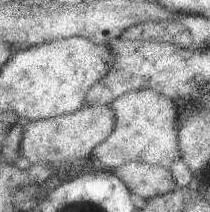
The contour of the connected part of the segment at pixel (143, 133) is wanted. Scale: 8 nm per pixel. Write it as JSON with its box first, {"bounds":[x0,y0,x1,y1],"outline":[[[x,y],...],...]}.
{"bounds":[91,89,182,172],"outline":[[[138,89],[115,99],[111,107],[117,116],[116,128],[108,140],[91,152],[91,158],[100,168],[115,172],[121,166],[136,161],[168,167],[182,157],[181,140],[178,140],[180,116],[169,96],[152,89]]]}

